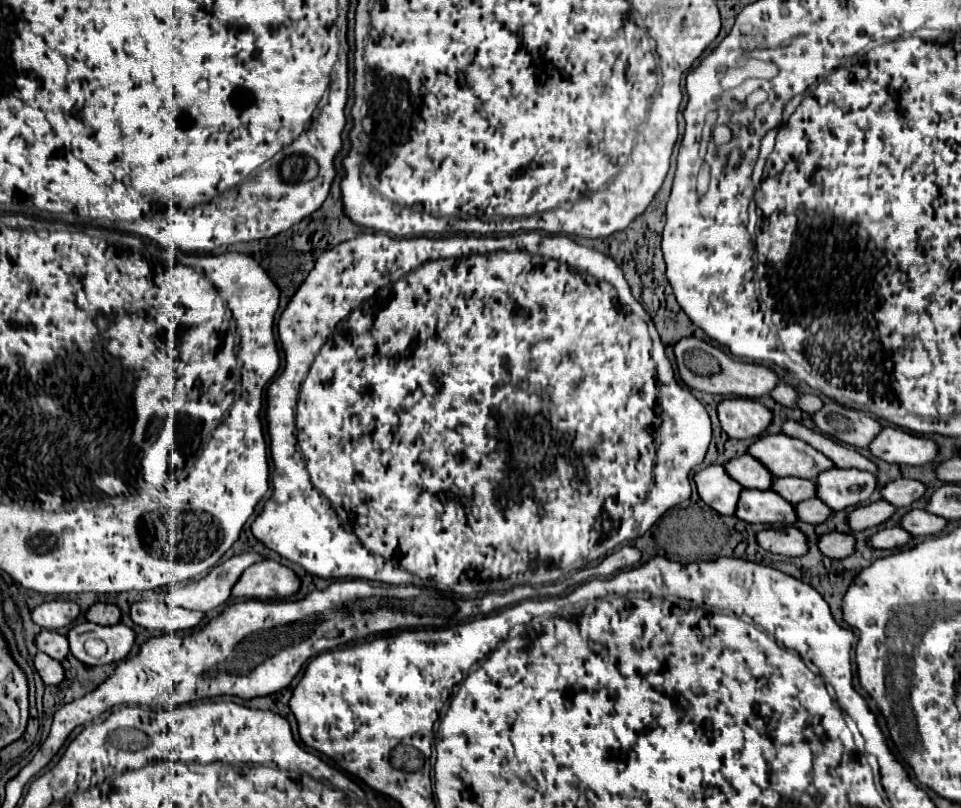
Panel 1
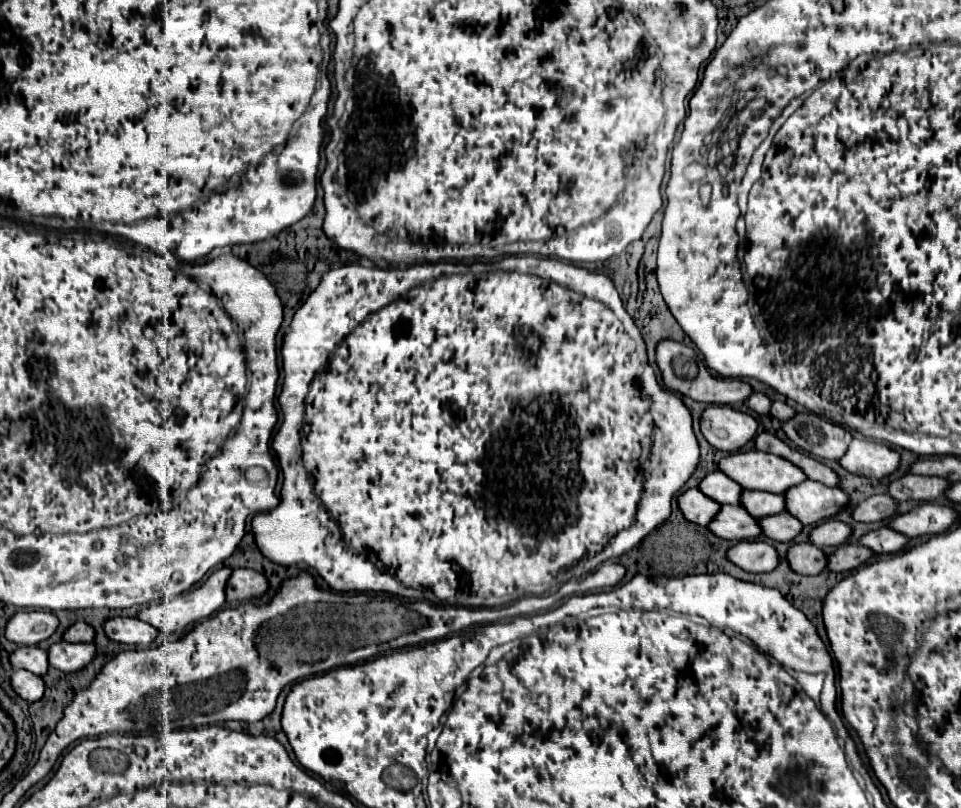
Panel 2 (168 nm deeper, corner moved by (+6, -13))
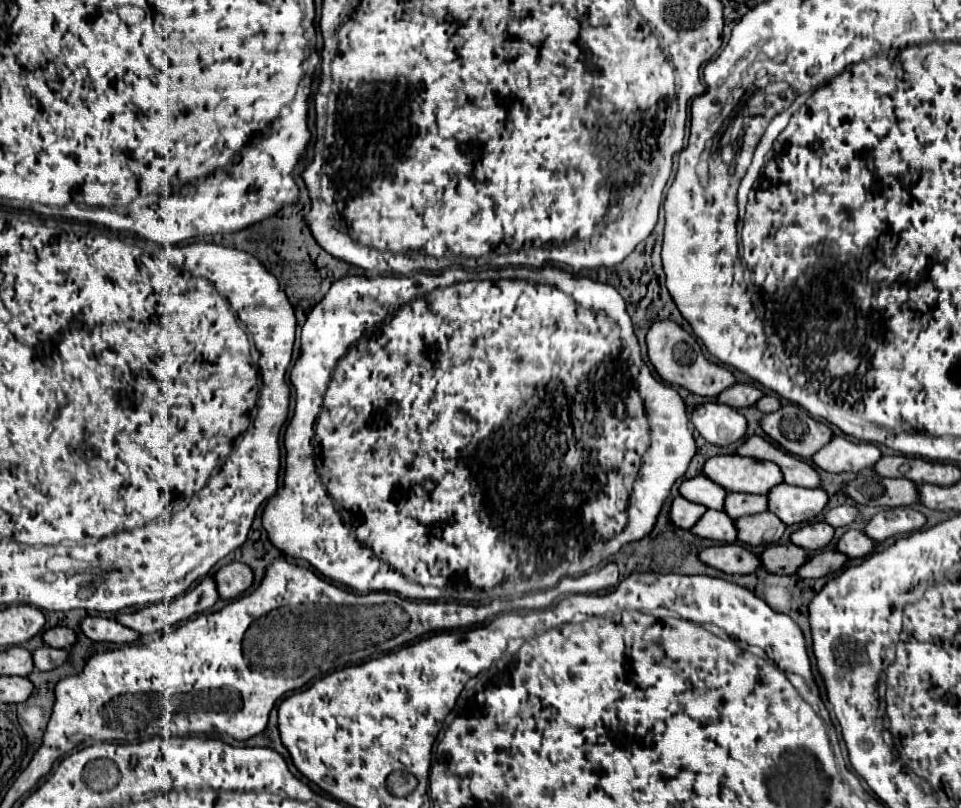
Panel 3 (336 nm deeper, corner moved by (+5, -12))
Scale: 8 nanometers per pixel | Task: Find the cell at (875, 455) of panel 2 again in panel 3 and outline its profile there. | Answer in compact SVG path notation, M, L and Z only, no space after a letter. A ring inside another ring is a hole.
M833 437L829 445L825 445L819 453L815 453L813 463L829 473L851 471L859 473L863 469L873 469L881 459L881 449L873 443L857 443L845 437Z

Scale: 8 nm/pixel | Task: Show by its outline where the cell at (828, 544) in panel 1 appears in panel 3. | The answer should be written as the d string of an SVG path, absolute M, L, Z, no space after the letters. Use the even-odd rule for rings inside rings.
M781 543L771 545L761 553L763 569L779 575L793 575L799 567L803 567L809 559L809 553L805 549L799 549L795 543Z

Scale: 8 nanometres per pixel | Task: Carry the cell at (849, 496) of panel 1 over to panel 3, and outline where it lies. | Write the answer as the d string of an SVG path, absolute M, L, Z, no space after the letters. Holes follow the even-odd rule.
M779 483L769 491L769 511L773 511L785 525L805 523L817 517L829 503L825 489L803 489L797 485Z

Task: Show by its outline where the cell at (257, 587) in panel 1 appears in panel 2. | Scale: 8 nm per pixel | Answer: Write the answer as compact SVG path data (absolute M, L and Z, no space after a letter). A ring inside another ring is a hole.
M236 568L226 584L226 600L250 600L268 590L268 582L262 574L250 568Z

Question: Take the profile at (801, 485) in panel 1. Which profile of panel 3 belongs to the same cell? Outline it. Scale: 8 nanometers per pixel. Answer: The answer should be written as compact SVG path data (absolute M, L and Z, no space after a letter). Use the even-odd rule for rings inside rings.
M727 493L725 511L729 517L739 519L743 515L755 515L767 511L767 495L749 495L749 493Z

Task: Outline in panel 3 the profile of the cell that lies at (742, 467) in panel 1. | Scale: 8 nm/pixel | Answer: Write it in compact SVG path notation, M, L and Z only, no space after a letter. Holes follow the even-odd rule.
M697 475L693 479L683 481L679 493L693 503L705 505L707 509L723 509L723 499L727 497L727 491L705 475Z

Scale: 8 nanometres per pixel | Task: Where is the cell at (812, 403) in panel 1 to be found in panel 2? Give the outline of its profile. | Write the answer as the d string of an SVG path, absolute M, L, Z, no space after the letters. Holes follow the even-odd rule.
M772 402L770 414L774 418L778 418L778 420L786 420L786 418L792 418L794 416L794 410L786 402Z

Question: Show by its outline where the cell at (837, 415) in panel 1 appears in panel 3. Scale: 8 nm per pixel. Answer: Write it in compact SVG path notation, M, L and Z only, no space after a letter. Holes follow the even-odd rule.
M785 403L779 411L765 415L761 419L761 427L773 441L801 459L815 455L833 437L827 423L813 419L805 409L791 403Z

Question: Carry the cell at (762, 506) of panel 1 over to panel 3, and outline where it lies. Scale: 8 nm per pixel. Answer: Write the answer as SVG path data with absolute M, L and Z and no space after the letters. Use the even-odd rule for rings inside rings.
M709 509L691 531L699 537L721 541L721 543L735 543L737 541L735 521L731 517L727 517L727 513L715 511L715 509Z

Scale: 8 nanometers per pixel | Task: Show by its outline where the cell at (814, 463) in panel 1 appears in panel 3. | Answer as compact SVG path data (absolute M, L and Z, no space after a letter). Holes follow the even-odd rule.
M739 455L711 457L705 463L703 473L721 487L725 487L727 491L739 493L767 495L775 485L783 481L779 465Z

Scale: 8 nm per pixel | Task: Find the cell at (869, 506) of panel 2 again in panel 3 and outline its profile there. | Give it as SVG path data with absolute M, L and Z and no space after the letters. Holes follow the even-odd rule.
M841 505L841 507L831 509L825 521L833 527L845 527L845 525L851 525L857 517L859 517L859 509L855 505Z

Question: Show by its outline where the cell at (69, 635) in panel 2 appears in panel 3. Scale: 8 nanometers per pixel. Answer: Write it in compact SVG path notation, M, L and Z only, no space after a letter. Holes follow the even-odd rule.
M53 627L49 631L43 633L43 641L45 645L49 647L57 647L57 649L69 649L75 641L77 641L77 635L73 629L69 627Z

